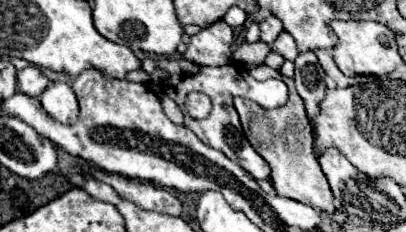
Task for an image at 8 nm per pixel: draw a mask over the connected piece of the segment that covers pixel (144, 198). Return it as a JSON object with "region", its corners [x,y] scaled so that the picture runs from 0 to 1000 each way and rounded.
{"region":[[[227,728],[227,754],[256,789],[276,797],[300,858],[330,875],[345,901],[384,909],[384,918],[404,918],[404,927],[443,927],[443,909],[448,909],[443,866],[399,806],[379,806],[365,789],[335,797],[335,789],[315,780],[310,763],[271,754],[271,746],[256,746],[241,728]]]}

